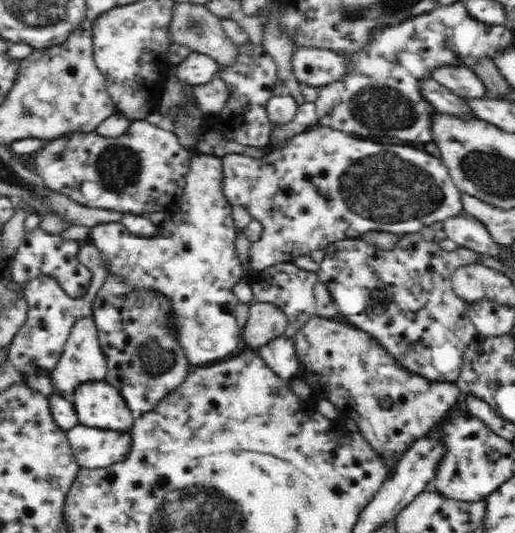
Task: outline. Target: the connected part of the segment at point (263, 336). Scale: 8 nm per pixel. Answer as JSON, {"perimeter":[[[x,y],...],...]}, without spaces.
{"perimeter":[[[251,303],[241,338],[250,348],[259,348],[280,337],[287,328],[288,318],[276,305]]]}

